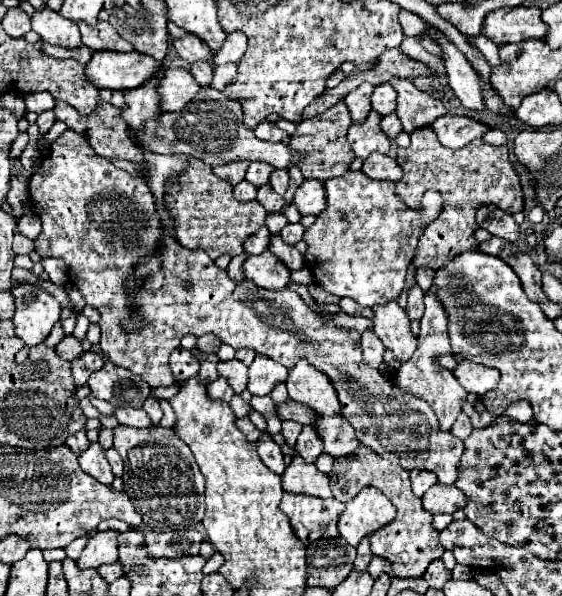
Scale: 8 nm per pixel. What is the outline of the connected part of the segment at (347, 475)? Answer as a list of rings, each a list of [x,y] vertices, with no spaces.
[[[360,444],[356,448],[356,452],[334,460],[334,468],[328,474],[328,478],[330,478],[332,494],[340,502],[346,503],[352,500],[366,486],[376,486],[394,504],[398,514],[392,520],[392,524],[384,526],[382,530],[378,530],[376,534],[370,536],[372,554],[380,556],[380,558],[386,558],[392,564],[394,576],[398,576],[398,578],[418,578],[426,572],[426,568],[432,560],[442,558],[446,548],[440,544],[438,532],[432,528],[432,514],[428,514],[422,508],[422,500],[416,498],[410,490],[408,470],[392,466],[388,460],[384,460],[382,456],[374,454],[370,448],[364,448]]]

